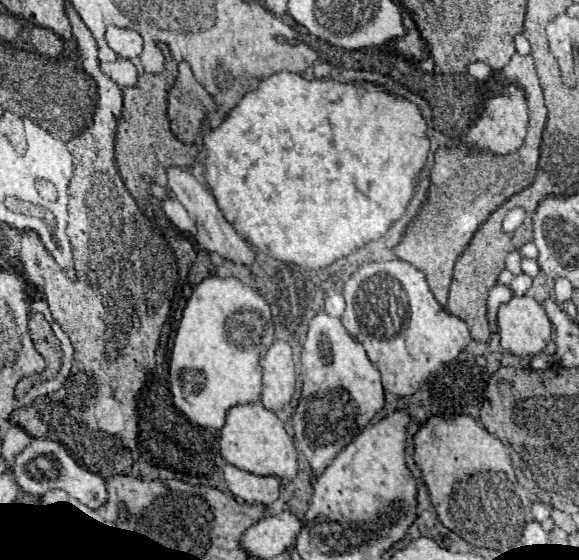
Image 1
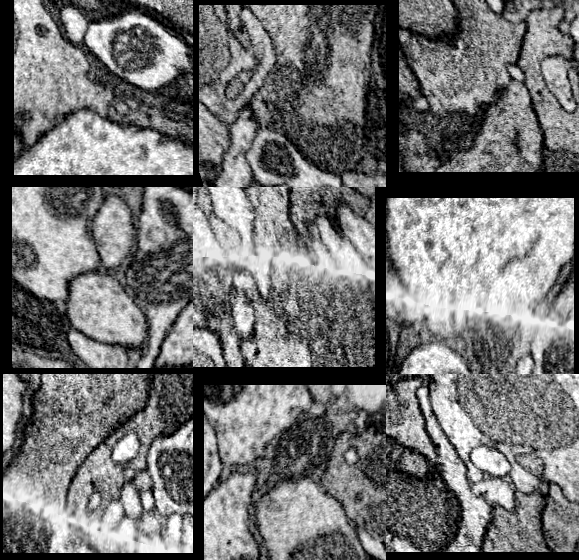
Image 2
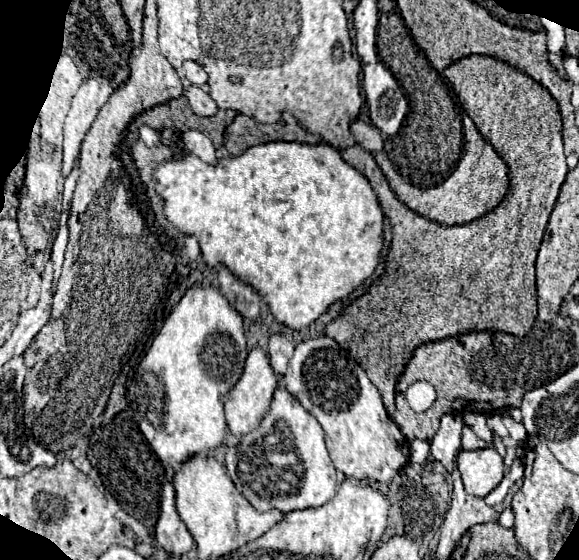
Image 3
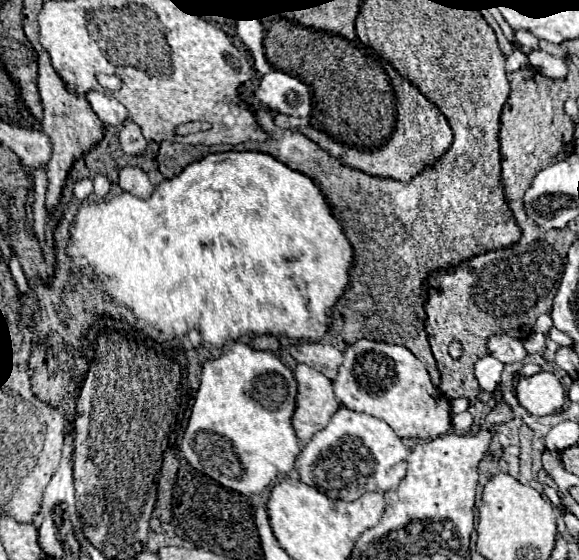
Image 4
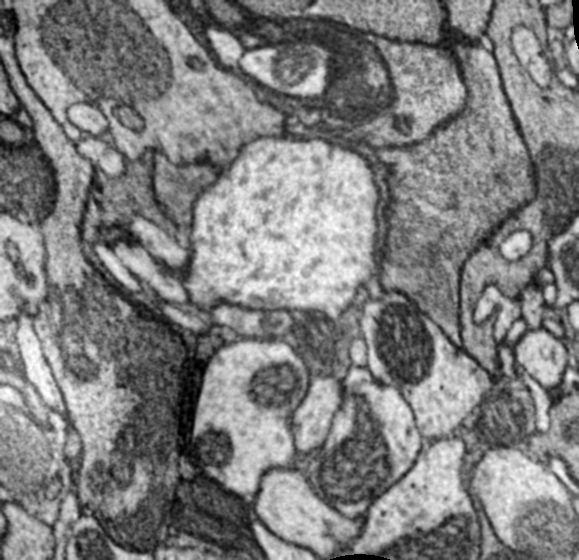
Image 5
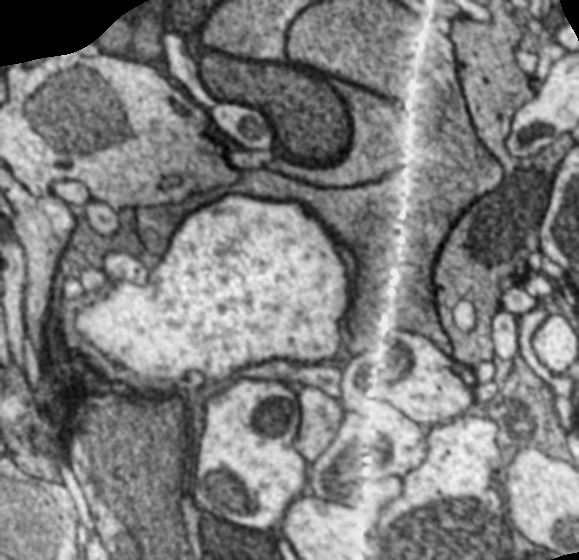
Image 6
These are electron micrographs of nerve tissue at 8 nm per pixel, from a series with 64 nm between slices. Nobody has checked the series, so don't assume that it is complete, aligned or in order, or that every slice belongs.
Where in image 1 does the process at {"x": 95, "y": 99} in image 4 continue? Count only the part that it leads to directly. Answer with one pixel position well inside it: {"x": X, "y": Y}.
{"x": 127, "y": 43}

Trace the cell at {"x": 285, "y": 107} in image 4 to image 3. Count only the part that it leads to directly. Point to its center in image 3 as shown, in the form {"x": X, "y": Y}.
{"x": 389, "y": 109}

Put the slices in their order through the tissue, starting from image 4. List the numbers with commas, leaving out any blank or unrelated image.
4, 6, 3, 5, 2, 1

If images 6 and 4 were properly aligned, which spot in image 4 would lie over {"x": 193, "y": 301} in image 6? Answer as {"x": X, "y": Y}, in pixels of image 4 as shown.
{"x": 187, "y": 224}

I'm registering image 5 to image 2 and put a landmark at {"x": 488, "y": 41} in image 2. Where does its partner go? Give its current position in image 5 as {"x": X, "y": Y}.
{"x": 459, "y": 20}

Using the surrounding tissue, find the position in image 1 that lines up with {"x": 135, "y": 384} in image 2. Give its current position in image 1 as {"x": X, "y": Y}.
{"x": 523, "y": 162}

